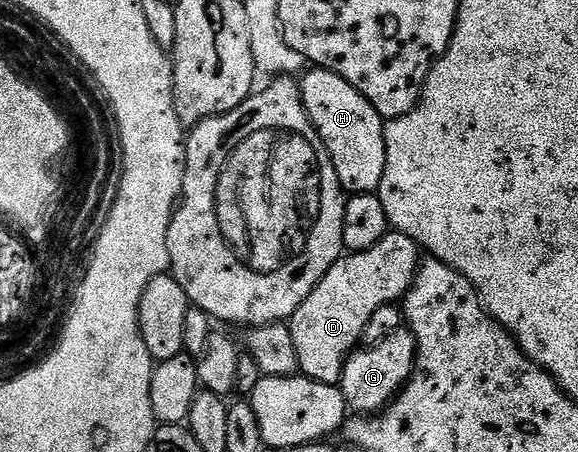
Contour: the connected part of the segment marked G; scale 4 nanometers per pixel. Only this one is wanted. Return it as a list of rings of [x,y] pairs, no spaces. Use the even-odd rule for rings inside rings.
[[[402,327],[382,339],[382,343],[357,348],[348,354],[340,376],[340,390],[347,408],[360,415],[376,415],[396,398],[410,379],[416,365],[416,340],[408,328]]]

